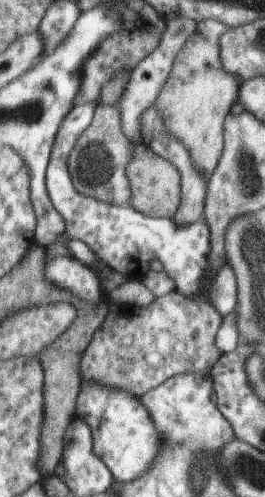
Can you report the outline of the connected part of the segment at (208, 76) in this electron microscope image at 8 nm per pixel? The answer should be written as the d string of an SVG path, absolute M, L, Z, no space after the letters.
M199 32L187 43L187 51L178 56L176 68L164 86L156 104L168 130L188 146L192 158L200 170L204 170L208 182L221 164L226 146L226 120L240 101L243 80L226 72L222 62L220 43L206 40Z

